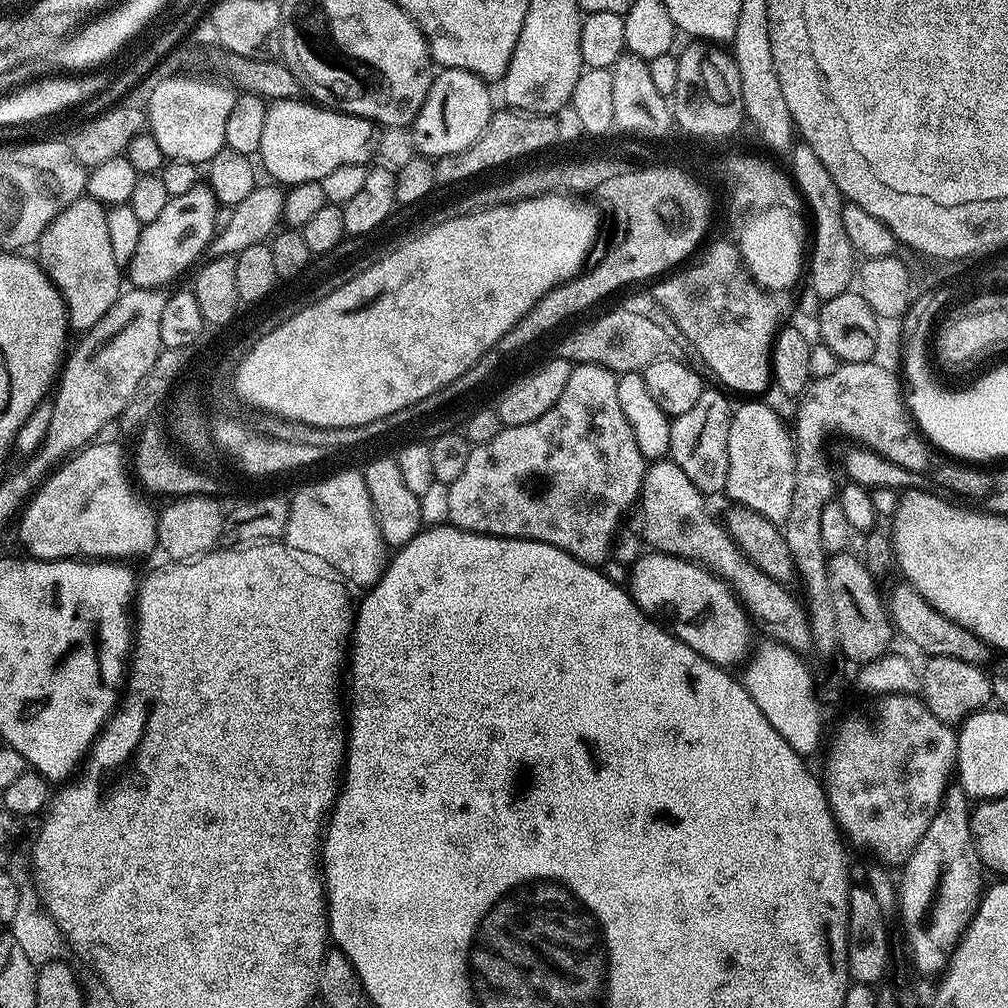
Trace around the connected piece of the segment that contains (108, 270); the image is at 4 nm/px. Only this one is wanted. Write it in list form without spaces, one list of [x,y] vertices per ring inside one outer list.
[[[89,195],[70,202],[66,210],[49,222],[35,252],[40,267],[59,290],[68,311],[69,325],[75,331],[77,328],[77,333],[83,334],[94,327],[98,318],[102,318],[102,314],[106,314],[120,296],[122,265],[114,262],[114,253],[110,250],[110,238],[106,234],[106,208]]]

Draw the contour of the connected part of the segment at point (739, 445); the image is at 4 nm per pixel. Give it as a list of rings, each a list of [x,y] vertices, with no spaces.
[[[744,402],[741,408],[737,407],[732,414],[730,422],[730,438],[728,439],[728,477],[726,478],[726,486],[724,492],[729,496],[729,501],[746,506],[750,510],[758,510],[758,514],[762,514],[762,518],[766,518],[770,522],[774,522],[777,526],[783,526],[786,518],[790,518],[790,506],[794,506],[794,486],[796,485],[796,445],[794,443],[793,433],[784,425],[784,420],[771,408],[768,404],[756,404],[760,402]]]

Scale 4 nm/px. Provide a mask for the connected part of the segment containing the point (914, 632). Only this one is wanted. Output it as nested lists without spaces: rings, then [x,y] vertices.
[[[900,582],[900,585],[892,592],[892,597],[887,597],[886,607],[890,613],[890,619],[894,625],[895,631],[900,632],[917,648],[924,652],[925,657],[937,656],[938,658],[958,658],[958,662],[970,662],[988,666],[994,657],[994,649],[982,638],[978,638],[970,630],[958,626],[958,622],[950,622],[946,614],[938,614],[911,588],[906,582]]]

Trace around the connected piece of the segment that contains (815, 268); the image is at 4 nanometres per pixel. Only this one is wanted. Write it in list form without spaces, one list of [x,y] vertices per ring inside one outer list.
[[[797,143],[791,149],[791,156],[792,182],[799,189],[803,203],[810,213],[810,259],[806,264],[806,278],[808,276],[809,282],[812,283],[811,291],[825,302],[849,291],[858,271],[858,257],[850,246],[850,237],[847,236],[842,222],[842,210],[846,201],[841,196],[834,178],[830,178],[830,170],[822,166],[822,158],[818,158],[818,154],[814,154],[814,150],[810,150],[808,144]]]

